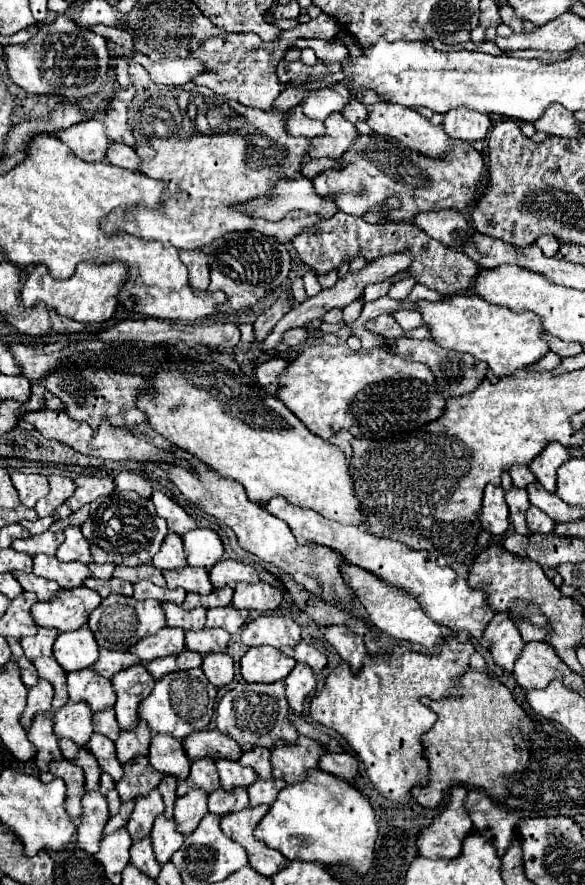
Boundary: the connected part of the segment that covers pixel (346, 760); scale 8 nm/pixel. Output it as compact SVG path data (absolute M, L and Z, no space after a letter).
M326 752L322 758L320 758L320 770L324 772L330 772L338 778L346 778L346 780L352 780L356 774L358 774L358 762L354 756L346 754L346 752L340 752L340 754L332 754L332 752Z

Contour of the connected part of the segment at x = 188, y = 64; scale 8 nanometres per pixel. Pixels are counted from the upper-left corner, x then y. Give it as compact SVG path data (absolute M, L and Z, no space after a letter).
M134 52L132 60L140 66L144 66L144 70L150 74L154 84L164 84L164 86L182 86L182 84L190 82L194 76L204 72L204 64L194 58L186 58L186 60L174 58L174 60L152 62L148 56Z

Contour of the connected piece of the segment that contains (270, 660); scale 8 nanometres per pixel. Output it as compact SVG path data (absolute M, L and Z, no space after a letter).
M272 646L250 648L240 660L240 672L246 682L278 682L296 666L294 658L284 656Z

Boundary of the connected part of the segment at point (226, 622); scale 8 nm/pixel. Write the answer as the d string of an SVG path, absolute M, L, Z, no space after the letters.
M232 606L212 608L206 612L206 628L224 628L230 634L238 632L248 618L248 610L236 610Z

